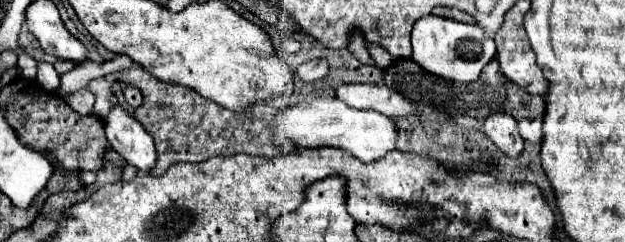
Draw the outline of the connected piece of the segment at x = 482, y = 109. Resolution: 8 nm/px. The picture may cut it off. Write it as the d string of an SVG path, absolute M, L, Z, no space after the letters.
M493 61L489 63L489 67L485 67L485 71L481 73L481 79L475 83L451 83L451 81L443 81L441 77L429 75L425 73L417 63L405 63L403 67L397 69L389 69L385 73L385 83L395 87L395 91L403 91L407 93L409 99L413 99L413 103L417 103L421 107L421 111L425 111L427 107L431 107L437 113L463 113L475 119L485 119L491 113L503 111L511 117L519 119L537 119L543 115L545 109L545 101L543 97L535 97L531 93L527 93L525 89L519 89L515 83L505 81L505 75L499 69L499 63Z

